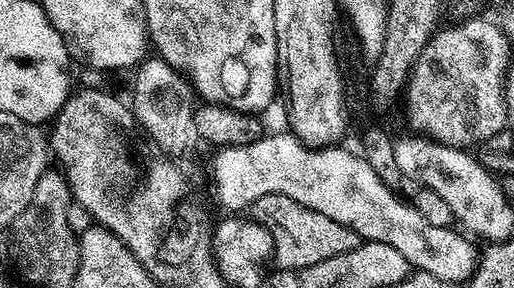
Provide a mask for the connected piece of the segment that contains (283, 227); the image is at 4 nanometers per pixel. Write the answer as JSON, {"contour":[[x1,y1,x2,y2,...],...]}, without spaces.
{"contour":[[270,194,265,196,250,205,248,212,255,221,270,228,271,232,274,233,278,255,280,254,284,262,283,267,288,270,316,266,318,262,336,258,345,252,351,252,352,249,358,247,360,244,360,237,348,226,344,226,340,222,332,222,332,218,324,218,324,214,320,214,316,210,312,210,308,206,296,202,296,198,288,198,284,194]]}

